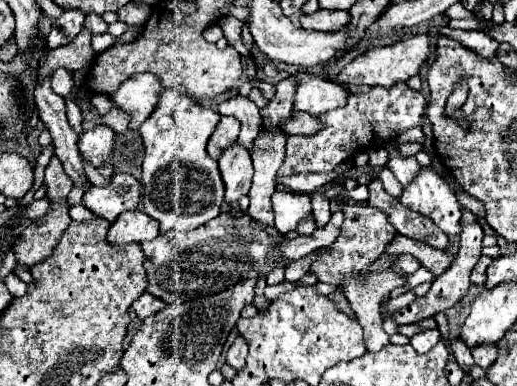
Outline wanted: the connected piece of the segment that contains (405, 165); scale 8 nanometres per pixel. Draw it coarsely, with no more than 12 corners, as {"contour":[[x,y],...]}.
{"contour":[[389,146],[389,168],[403,184],[411,184],[421,170],[411,158],[393,156],[395,146]]}

